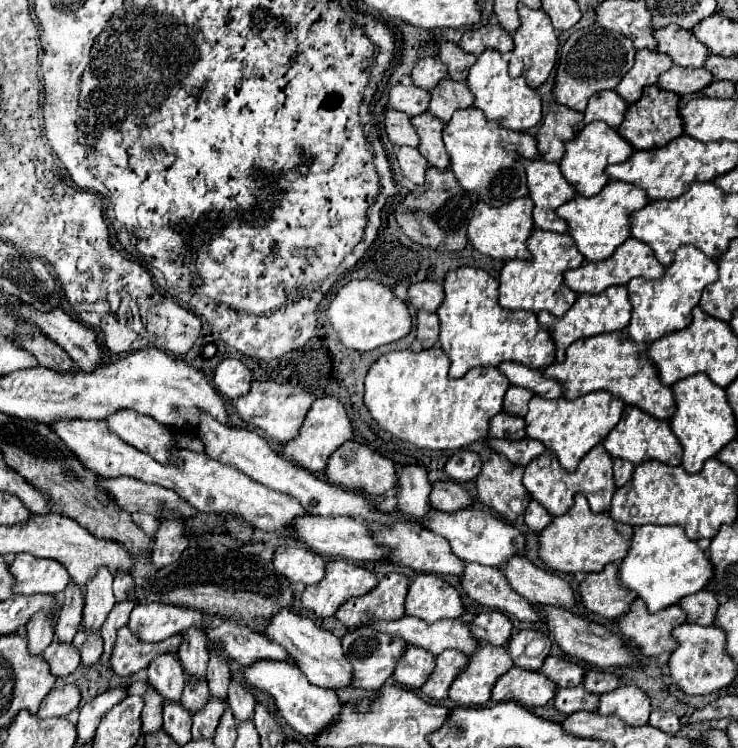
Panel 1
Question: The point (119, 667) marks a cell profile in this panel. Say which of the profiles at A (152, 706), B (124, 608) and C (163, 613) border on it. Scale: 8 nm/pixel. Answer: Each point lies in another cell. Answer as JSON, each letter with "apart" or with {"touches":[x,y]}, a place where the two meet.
{"A":"apart","B":{"touches":[114,642]},"C":{"touches":[149,642]}}

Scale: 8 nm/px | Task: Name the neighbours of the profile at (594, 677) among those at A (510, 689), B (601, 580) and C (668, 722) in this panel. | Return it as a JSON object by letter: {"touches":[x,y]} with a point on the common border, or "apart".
{"A":"apart","B":"apart","C":"apart"}

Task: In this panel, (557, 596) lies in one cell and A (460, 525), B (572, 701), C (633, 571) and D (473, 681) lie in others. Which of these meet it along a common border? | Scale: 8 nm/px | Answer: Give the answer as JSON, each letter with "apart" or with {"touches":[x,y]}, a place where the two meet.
{"A":{"touches":[511,558]},"B":"apart","C":"apart","D":"apart"}

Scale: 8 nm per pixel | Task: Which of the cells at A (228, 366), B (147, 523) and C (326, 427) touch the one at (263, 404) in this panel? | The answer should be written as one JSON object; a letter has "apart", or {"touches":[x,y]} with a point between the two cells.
{"A":{"touches":[245,394]},"B":"apart","C":{"touches":[303,422]}}

